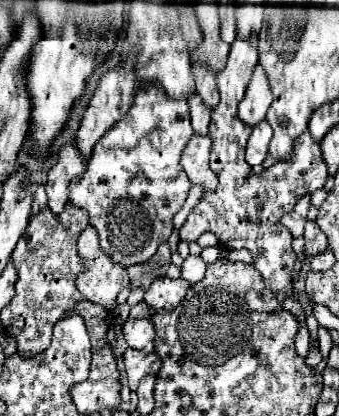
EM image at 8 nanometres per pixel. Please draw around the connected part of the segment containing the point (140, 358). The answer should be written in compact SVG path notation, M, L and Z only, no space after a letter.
M127 349L125 351L125 369L127 369L127 377L129 377L129 387L131 387L131 391L135 391L143 375L159 373L161 357L157 355L157 351L139 353L137 349Z

